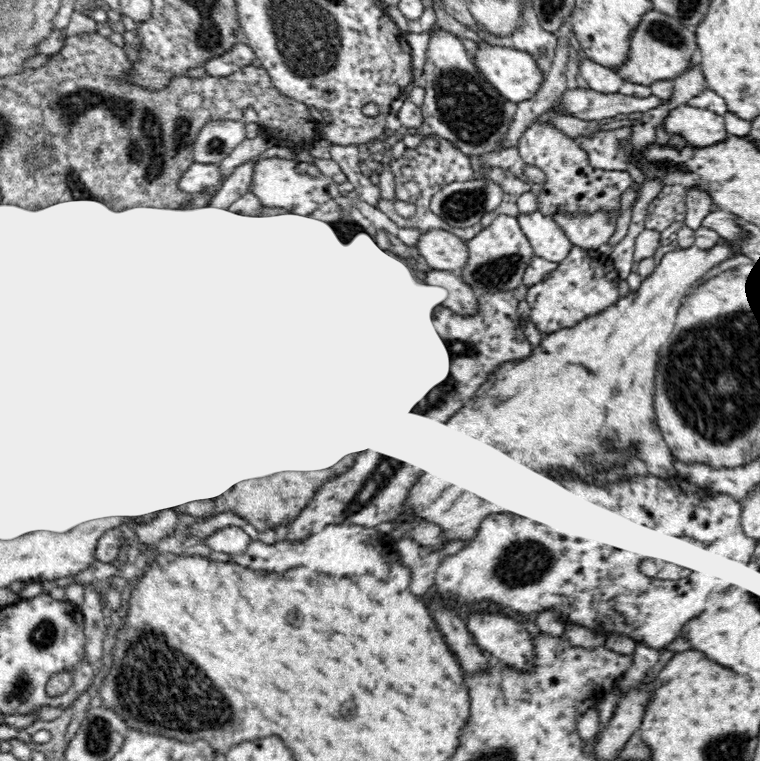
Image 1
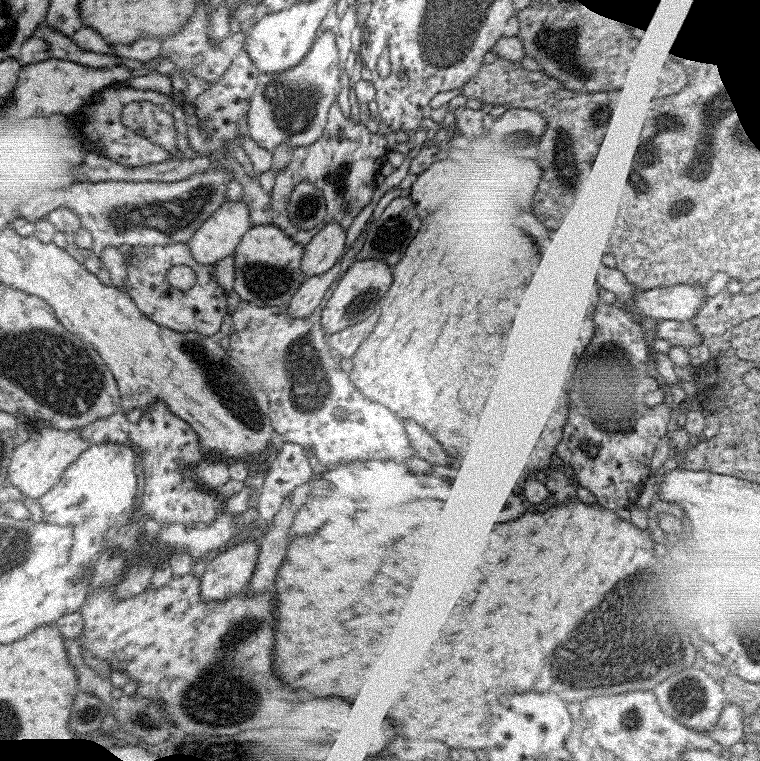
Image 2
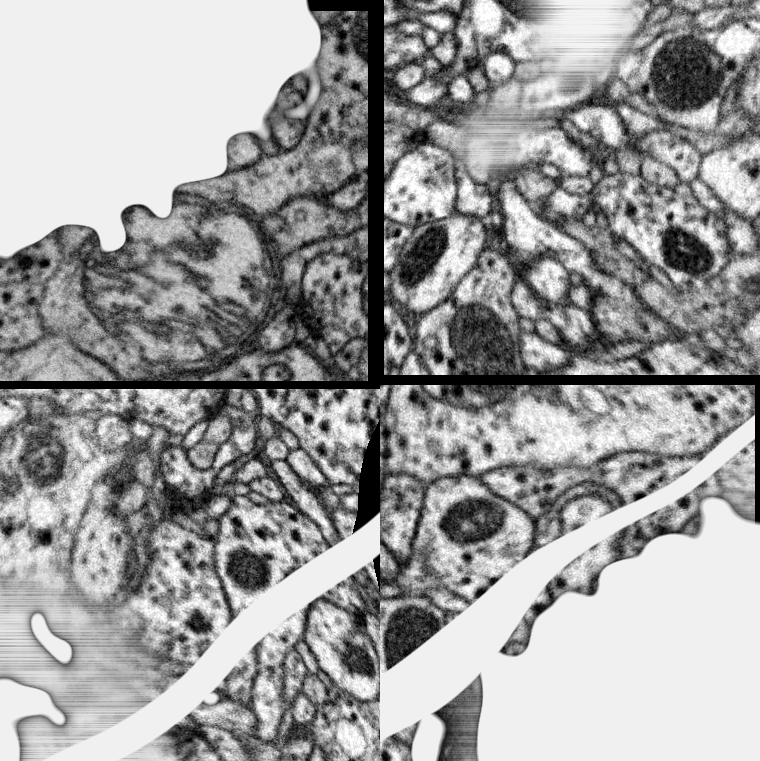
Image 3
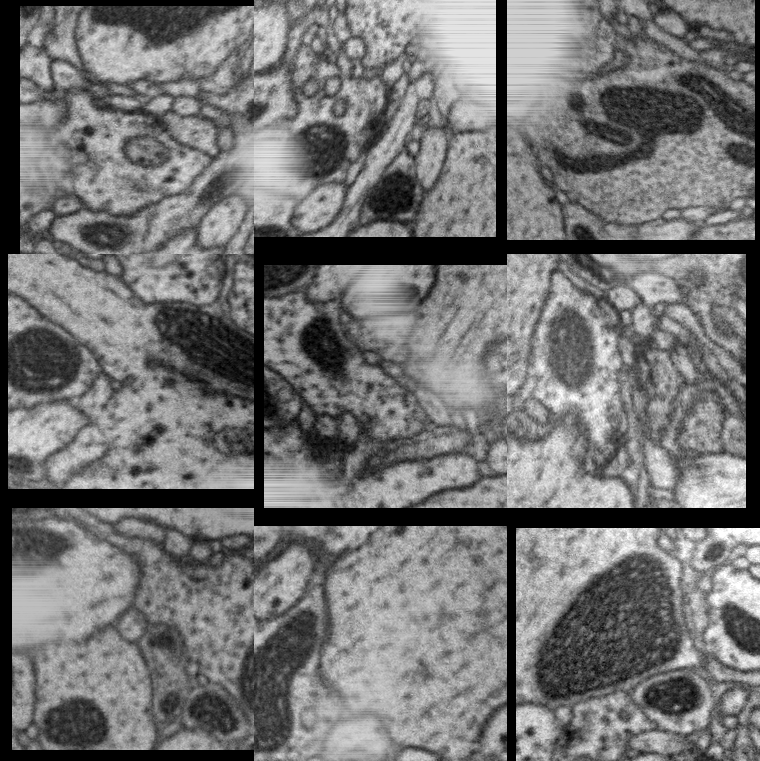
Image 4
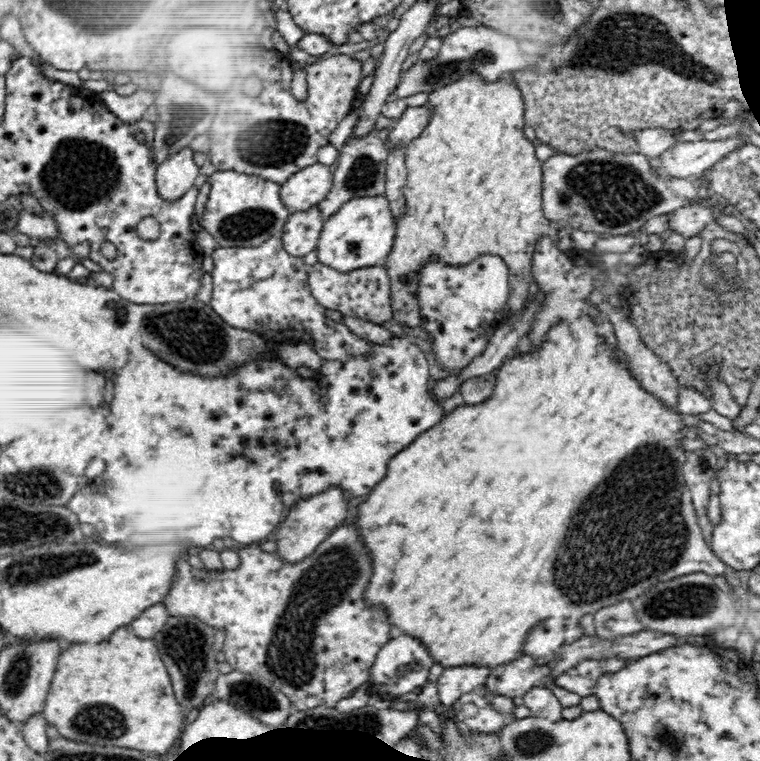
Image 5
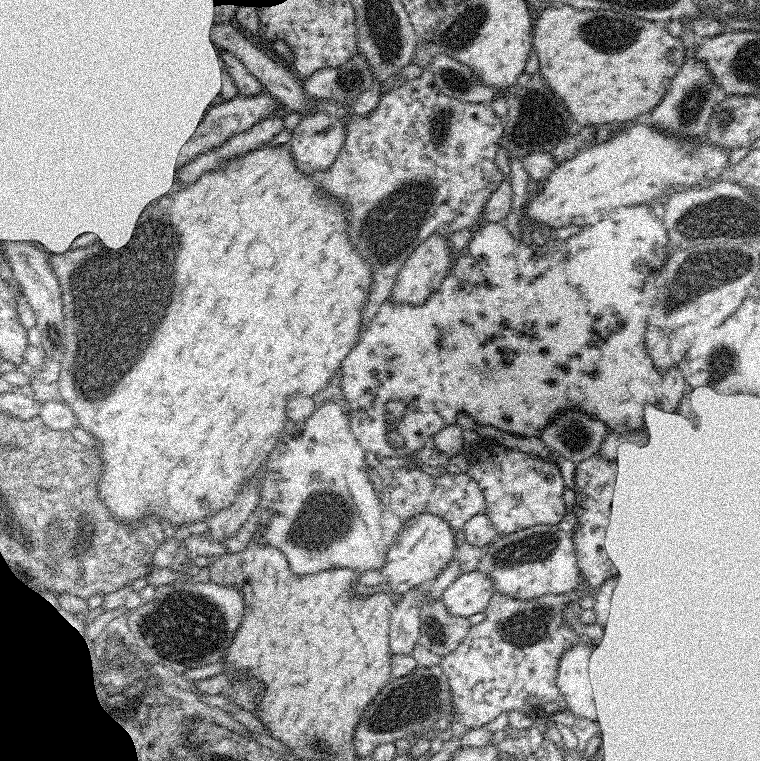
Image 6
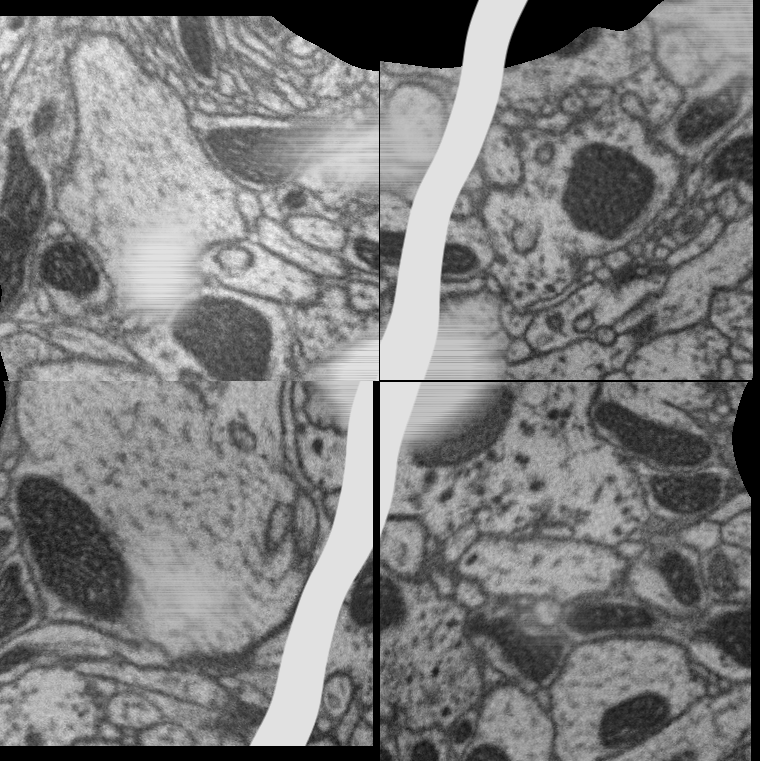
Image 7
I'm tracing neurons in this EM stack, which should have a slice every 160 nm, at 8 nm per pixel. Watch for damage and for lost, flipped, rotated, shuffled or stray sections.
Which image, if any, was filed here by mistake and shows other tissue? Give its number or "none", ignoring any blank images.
3

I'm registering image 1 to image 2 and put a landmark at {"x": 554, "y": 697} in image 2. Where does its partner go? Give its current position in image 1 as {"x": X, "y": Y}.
{"x": 230, "y": 747}

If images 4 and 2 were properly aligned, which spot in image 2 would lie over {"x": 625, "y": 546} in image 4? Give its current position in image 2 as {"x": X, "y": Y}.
{"x": 644, "y": 547}

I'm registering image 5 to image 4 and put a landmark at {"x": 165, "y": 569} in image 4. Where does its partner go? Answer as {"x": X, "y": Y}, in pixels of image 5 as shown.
{"x": 166, "y": 576}

